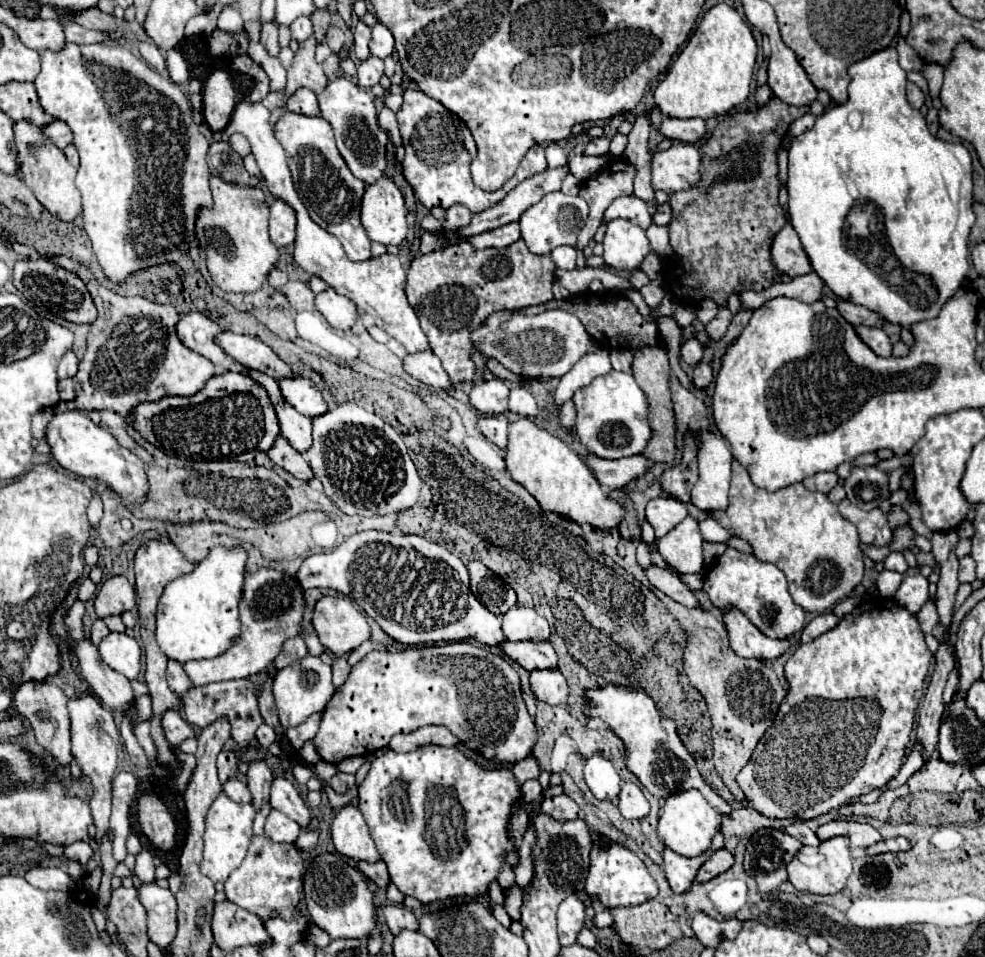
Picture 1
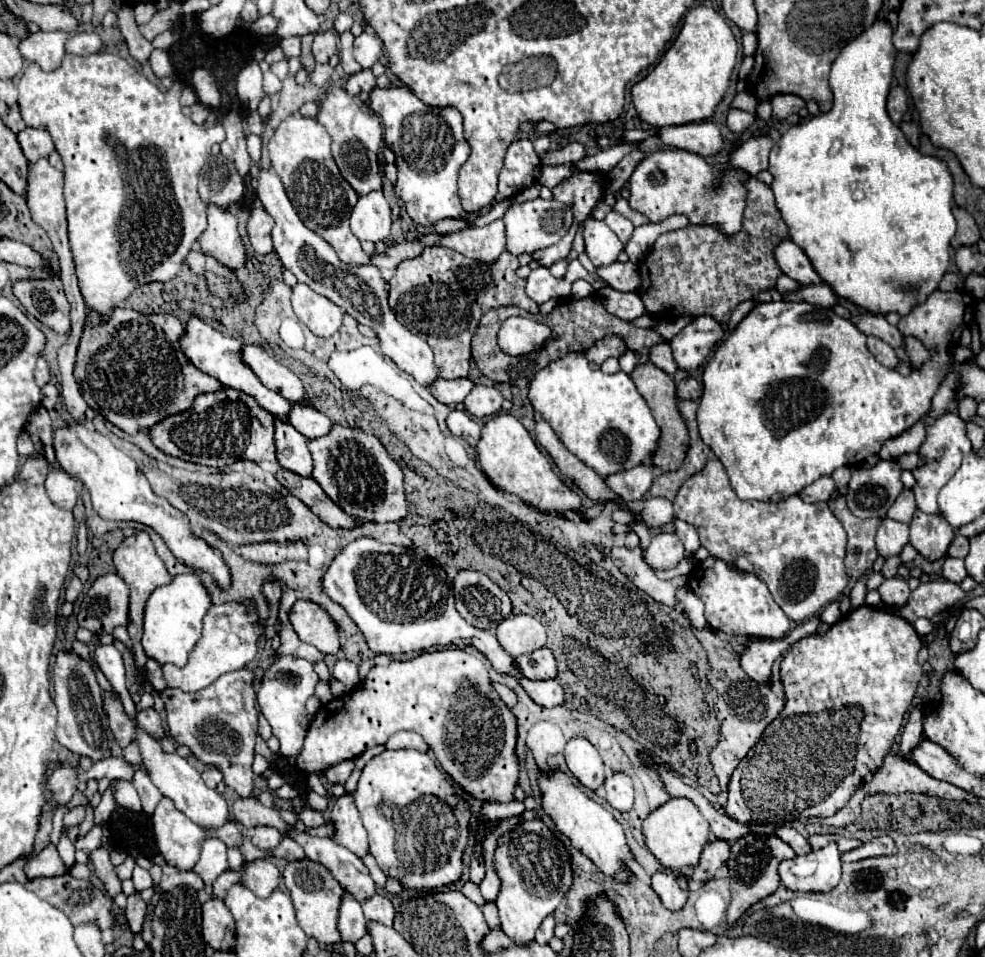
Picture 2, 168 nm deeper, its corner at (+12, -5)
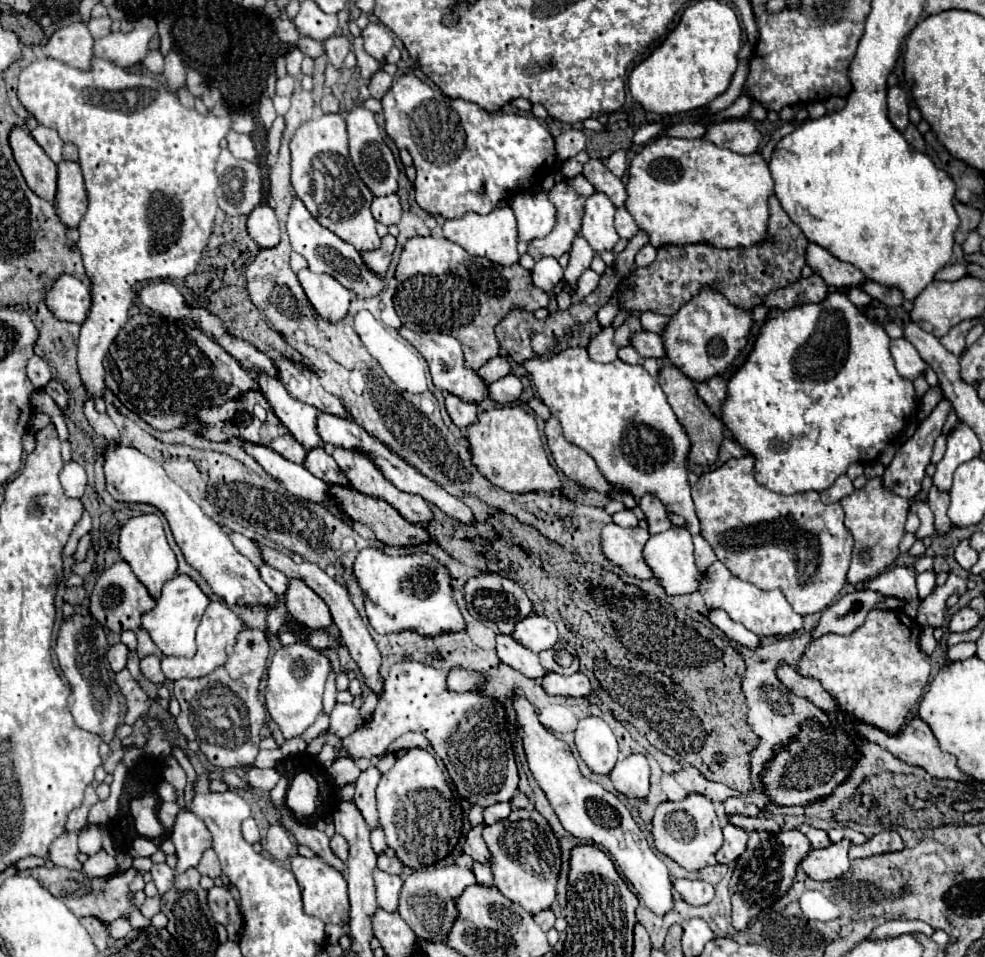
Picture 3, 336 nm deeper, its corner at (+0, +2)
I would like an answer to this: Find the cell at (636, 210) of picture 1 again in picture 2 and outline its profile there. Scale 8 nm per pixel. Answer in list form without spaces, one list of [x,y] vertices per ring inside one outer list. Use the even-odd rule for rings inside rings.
[[[609,211],[609,213],[607,213],[605,223],[615,231],[615,235],[617,235],[623,243],[627,243],[627,239],[631,237],[631,233],[633,233],[633,229],[635,229],[633,223],[631,223],[627,217],[623,217],[623,215],[615,213],[615,211]]]

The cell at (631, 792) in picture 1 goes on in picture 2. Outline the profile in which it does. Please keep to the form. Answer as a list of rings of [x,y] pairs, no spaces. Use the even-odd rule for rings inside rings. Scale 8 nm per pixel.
[[[611,773],[605,779],[605,801],[619,813],[627,813],[633,807],[633,783],[623,773]]]

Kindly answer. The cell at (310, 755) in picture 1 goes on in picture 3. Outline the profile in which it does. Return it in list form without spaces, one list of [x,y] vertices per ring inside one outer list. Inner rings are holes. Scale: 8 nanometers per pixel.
[[[303,642],[283,646],[273,654],[269,670],[267,670],[265,706],[267,706],[271,720],[281,728],[287,740],[301,736],[319,716],[325,680],[329,672],[331,672],[329,658],[319,650],[305,646]]]

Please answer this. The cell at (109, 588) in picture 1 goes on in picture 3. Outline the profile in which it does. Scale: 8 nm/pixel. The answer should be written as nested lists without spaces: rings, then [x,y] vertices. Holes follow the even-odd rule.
[[[121,560],[111,568],[107,568],[95,582],[89,610],[91,610],[91,616],[95,616],[95,620],[99,620],[99,624],[107,626],[111,632],[125,632],[125,630],[137,632],[141,628],[141,614],[151,610],[153,606],[155,606],[155,600],[151,598],[149,590],[143,588],[143,584],[131,572],[129,564]]]

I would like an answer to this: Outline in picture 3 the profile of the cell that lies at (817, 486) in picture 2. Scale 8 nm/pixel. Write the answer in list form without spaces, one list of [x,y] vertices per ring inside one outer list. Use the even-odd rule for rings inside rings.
[[[843,474],[843,476],[839,476],[839,478],[835,480],[835,484],[833,484],[829,490],[825,490],[825,492],[821,494],[821,498],[823,498],[823,502],[839,502],[841,498],[849,496],[853,490],[855,490],[855,488],[853,488],[851,480]]]

